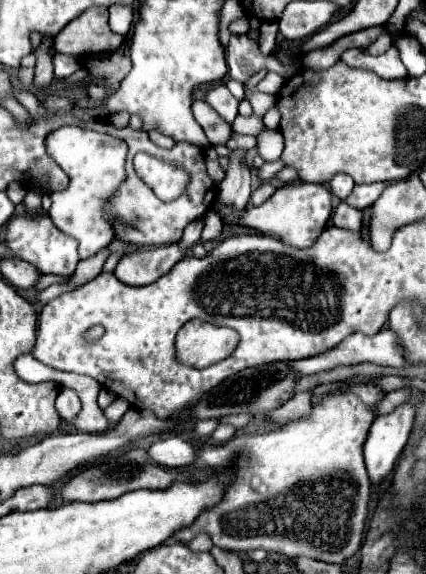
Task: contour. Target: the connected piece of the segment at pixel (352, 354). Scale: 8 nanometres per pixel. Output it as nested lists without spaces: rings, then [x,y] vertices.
[[[383,328],[381,332],[377,332],[371,338],[363,336],[361,332],[355,332],[355,334],[347,336],[337,348],[329,350],[327,354],[303,358],[303,360],[293,360],[293,362],[289,362],[289,368],[299,376],[307,376],[307,374],[331,370],[335,366],[353,366],[353,364],[361,364],[361,362],[373,362],[373,364],[379,364],[379,366],[397,366],[397,368],[405,368],[407,366],[407,358],[403,354],[403,348],[397,342],[397,334],[391,332],[389,328]]]

